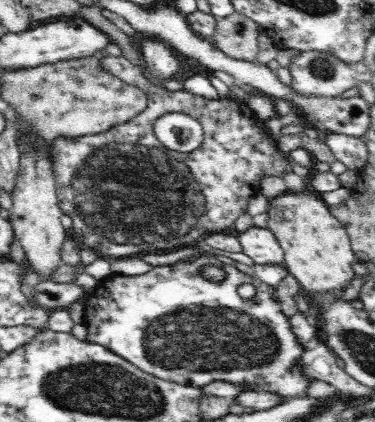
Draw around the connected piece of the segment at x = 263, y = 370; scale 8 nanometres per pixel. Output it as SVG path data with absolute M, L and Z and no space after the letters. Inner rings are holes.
M203 253L190 258L189 262L176 262L175 264L167 266L155 266L152 270L149 270L149 272L145 272L145 274L139 274L137 276L113 274L107 279L101 280L95 290L86 298L83 324L87 327L88 342L95 342L102 346L107 346L109 350L115 352L117 355L121 355L121 357L133 363L143 372L152 374L157 378L164 378L167 381L173 380L174 383L183 386L200 387L215 381L233 384L236 388L252 386L252 388L247 388L247 390L268 392L269 394L274 394L274 396L285 398L286 400L295 397L305 397L314 378L303 371L301 362L303 362L303 354L306 352L305 347L302 346L302 343L295 335L291 322L289 322L289 317L283 313L279 301L275 300L275 290L276 288L273 287L273 285L265 283L265 281L259 279L259 277L245 274L245 272L238 270L235 265L228 266L227 263L223 263L223 261L220 261L217 257L211 256L210 253ZM205 263L215 263L215 265L219 265L219 267L223 267L225 273L227 273L227 278L225 278L223 282L208 282L208 280L204 280L204 278L200 276L198 268ZM245 283L252 284L256 290L255 294L249 299L245 299L237 293L239 286Z

